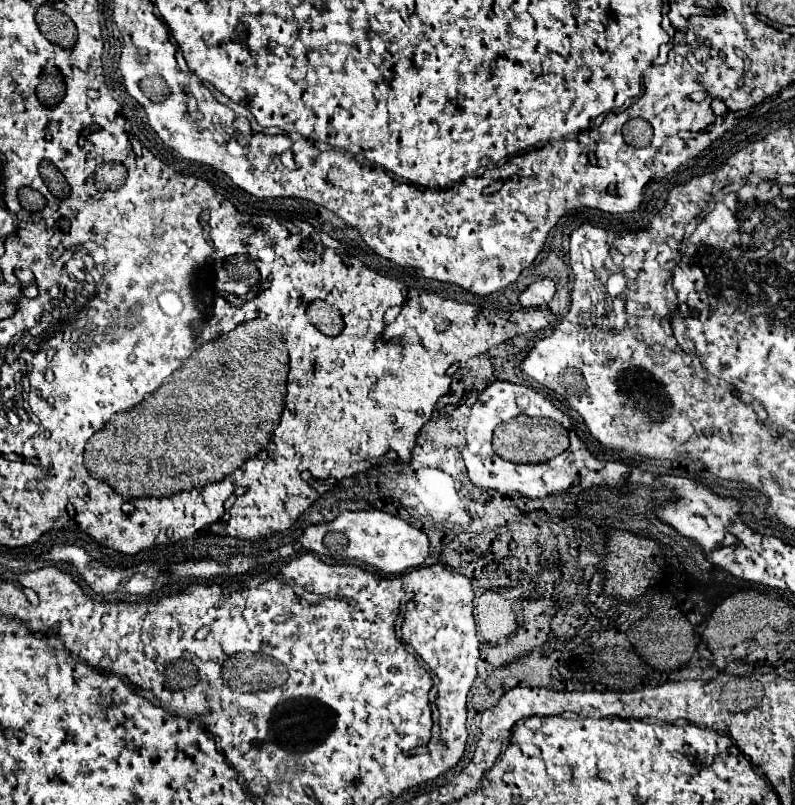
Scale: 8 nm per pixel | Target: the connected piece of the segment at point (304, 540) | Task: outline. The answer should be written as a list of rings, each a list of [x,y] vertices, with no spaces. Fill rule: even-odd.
[[[383,510],[341,512],[335,520],[309,526],[299,538],[301,546],[317,554],[327,564],[367,564],[385,574],[401,574],[407,568],[417,568],[429,554],[429,538],[423,530],[391,516]]]

